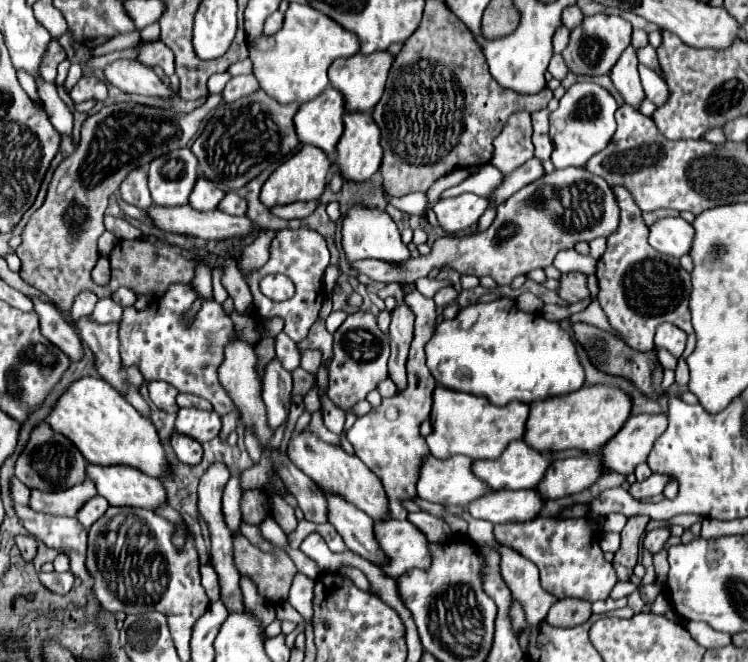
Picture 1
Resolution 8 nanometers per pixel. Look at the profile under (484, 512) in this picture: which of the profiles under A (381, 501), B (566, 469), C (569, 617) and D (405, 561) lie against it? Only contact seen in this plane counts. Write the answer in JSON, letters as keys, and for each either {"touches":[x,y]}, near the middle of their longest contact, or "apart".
{"A":"apart","B":{"touches":[539,494]},"C":"apart","D":"apart"}

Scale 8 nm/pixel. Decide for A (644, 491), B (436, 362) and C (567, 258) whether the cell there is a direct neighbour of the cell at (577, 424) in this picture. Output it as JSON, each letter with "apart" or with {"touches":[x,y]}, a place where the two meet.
{"A":"apart","B":{"touches":[556,395]},"C":"apart"}

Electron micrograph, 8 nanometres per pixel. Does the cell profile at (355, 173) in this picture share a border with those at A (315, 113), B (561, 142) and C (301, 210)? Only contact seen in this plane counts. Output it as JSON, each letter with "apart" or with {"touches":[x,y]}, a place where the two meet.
{"A":{"touches":[340,135]},"B":"apart","C":"apart"}

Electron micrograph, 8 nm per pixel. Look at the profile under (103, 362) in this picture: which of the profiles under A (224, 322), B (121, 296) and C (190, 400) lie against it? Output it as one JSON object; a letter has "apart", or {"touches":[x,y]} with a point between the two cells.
{"A":{"touches":[120,355]},"B":"apart","C":"apart"}

